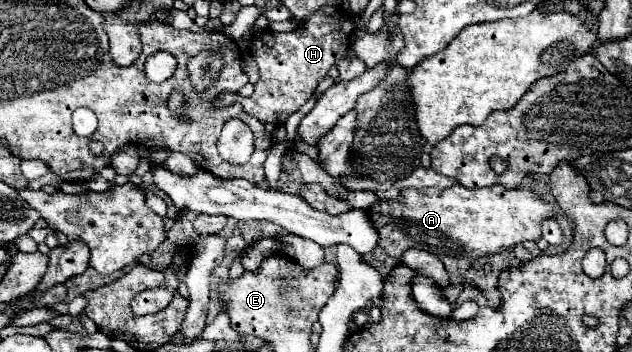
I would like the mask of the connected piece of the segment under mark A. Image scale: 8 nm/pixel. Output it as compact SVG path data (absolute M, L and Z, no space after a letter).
M463 185L449 189L401 189L397 199L379 199L365 213L379 231L379 247L385 249L387 255L403 255L407 247L417 247L443 261L451 279L451 283L443 287L443 295L451 305L455 305L463 289L465 273L477 257L499 253L527 239L537 241L541 237L541 221L553 217L553 209L533 191L505 189L503 185L481 189L467 189Z

